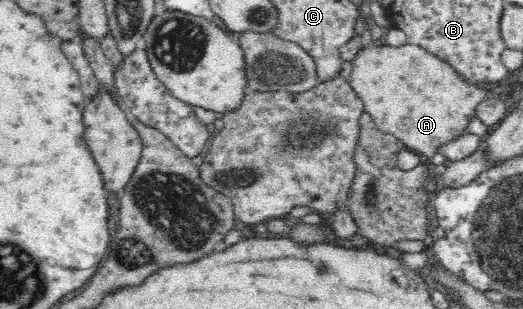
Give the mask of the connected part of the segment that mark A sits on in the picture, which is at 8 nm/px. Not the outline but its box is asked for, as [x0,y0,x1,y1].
[349,43,489,159]

